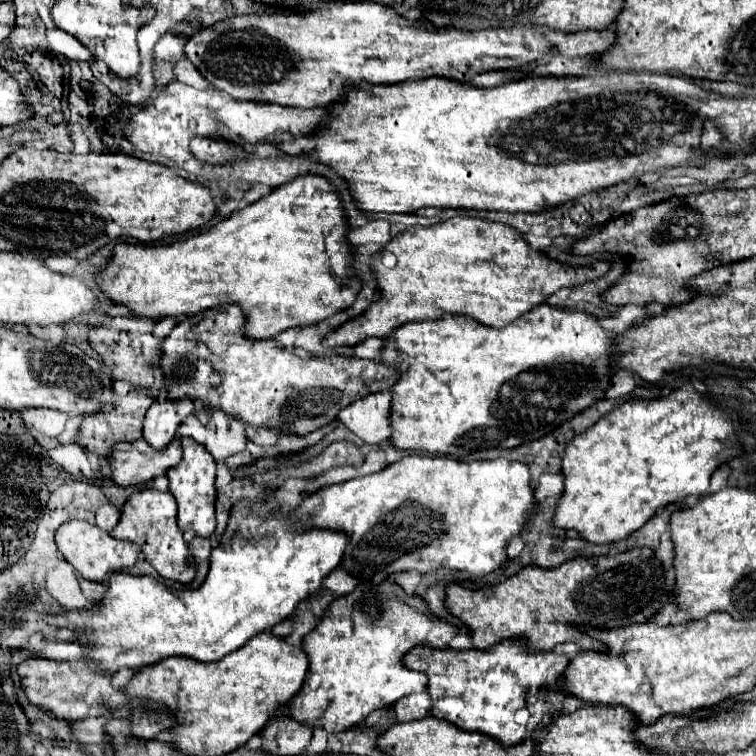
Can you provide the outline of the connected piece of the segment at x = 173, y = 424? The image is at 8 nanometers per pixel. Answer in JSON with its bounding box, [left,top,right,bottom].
[143,397,193,449]

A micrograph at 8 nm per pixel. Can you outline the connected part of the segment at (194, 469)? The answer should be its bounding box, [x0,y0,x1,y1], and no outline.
[167,437,217,537]

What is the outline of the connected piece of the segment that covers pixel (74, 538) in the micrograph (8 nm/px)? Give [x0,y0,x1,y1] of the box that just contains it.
[55,521,141,581]

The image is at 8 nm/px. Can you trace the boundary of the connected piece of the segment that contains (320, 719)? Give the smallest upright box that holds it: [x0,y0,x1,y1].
[289,579,459,733]

